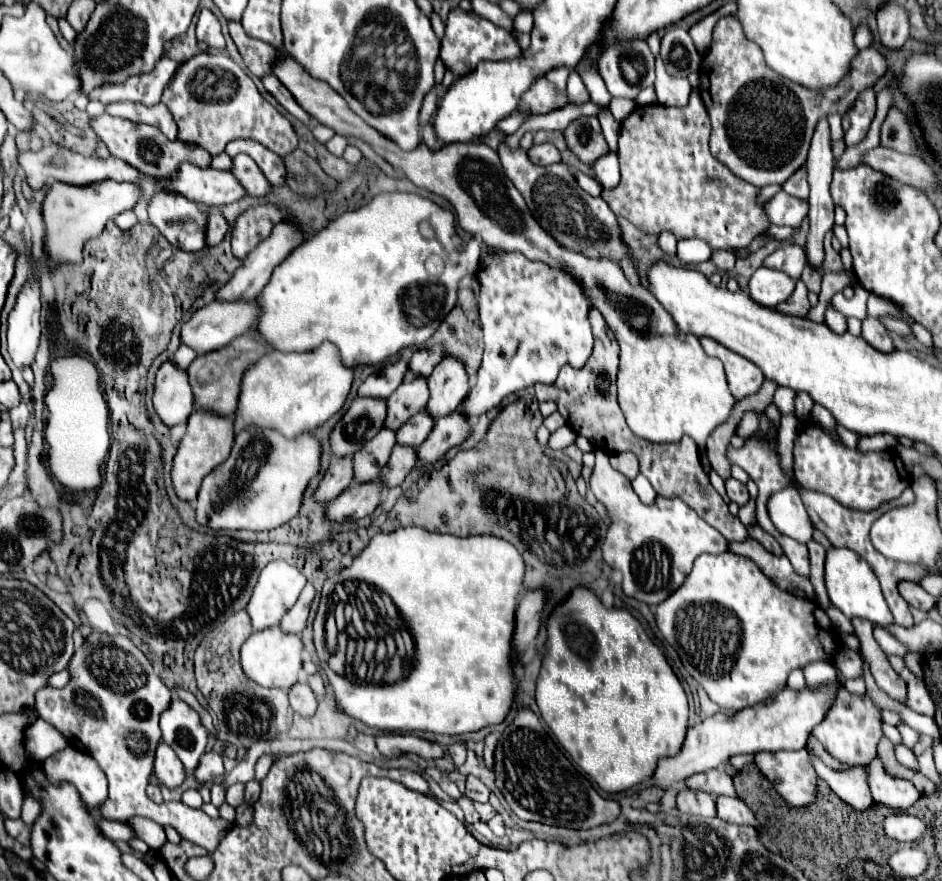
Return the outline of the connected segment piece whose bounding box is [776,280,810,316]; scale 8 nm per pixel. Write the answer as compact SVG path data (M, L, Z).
M802 280L796 282L796 290L790 294L788 300L784 300L782 304L778 304L776 308L784 310L786 314L800 314L806 316L806 312L810 310L810 302L808 302L808 288Z

